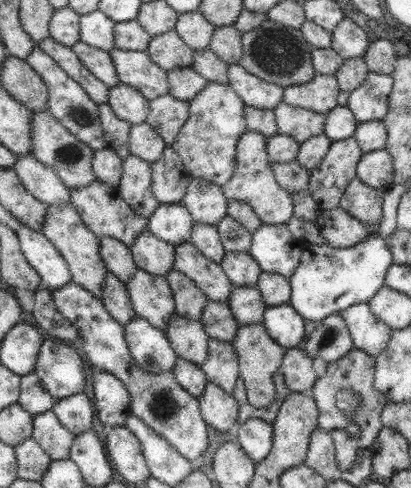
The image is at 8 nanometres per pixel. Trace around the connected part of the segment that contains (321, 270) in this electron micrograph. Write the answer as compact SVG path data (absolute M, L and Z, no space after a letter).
M377 233L369 234L361 243L346 248L305 242L301 263L289 277L293 289L289 304L306 320L317 323L353 304L372 299L382 288L385 272L392 263L390 251Z

